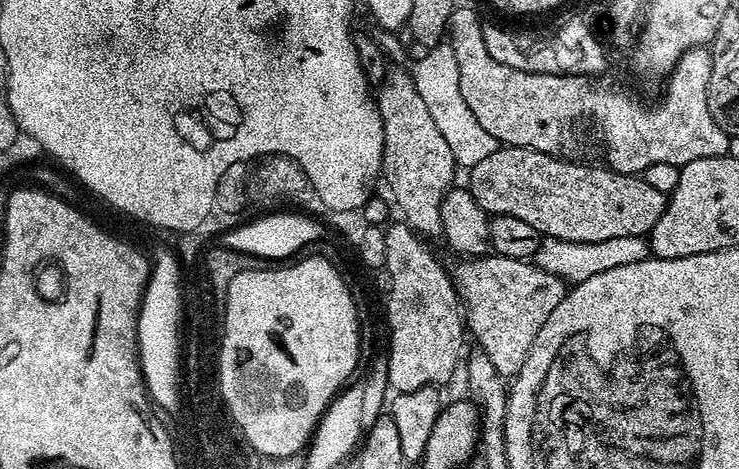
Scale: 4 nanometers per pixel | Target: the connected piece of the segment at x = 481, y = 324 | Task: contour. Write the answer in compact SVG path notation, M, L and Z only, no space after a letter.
M489 254L486 256L478 256L475 258L464 258L459 261L461 264L457 266L456 272L454 268L454 283L456 291L459 292L463 307L466 309L466 328L467 331L476 338L480 343L482 354L486 358L490 358L490 362L494 362L494 370L498 370L498 374L505 378L514 378L522 370L522 362L526 362L526 354L530 354L530 346L534 346L534 338L538 338L538 330L542 330L546 318L550 318L550 313L554 311L554 306L558 306L558 302L562 302L566 291L565 281L559 276L550 274L546 270L542 270L540 265L535 262L519 260L518 258L510 258L509 256L501 256L499 254Z

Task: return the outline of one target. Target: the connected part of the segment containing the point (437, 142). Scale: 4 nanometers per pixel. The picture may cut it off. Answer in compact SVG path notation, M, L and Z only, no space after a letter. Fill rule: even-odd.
M396 66L387 73L383 83L375 93L376 108L380 111L384 130L383 183L388 183L392 191L391 199L395 207L400 207L403 223L411 226L421 237L439 237L443 233L442 202L453 187L452 180L458 173L454 154L446 146L446 138L434 123L430 109L418 94L411 71ZM396 68L396 69L394 69ZM396 199L396 202L395 200Z

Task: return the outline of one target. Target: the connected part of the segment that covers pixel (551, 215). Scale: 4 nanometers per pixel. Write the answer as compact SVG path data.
M501 146L490 158L482 158L478 166L467 173L467 187L482 210L492 216L522 218L534 226L541 237L566 242L606 242L606 238L647 237L652 227L662 218L669 197L662 190L654 190L643 175L614 172L607 166L591 168L588 164L571 164L571 159L561 158L551 152L539 152L533 148L509 148Z

